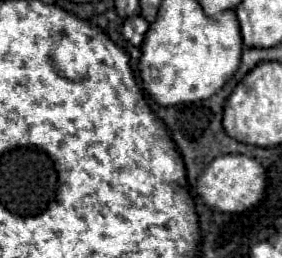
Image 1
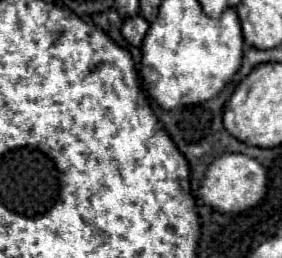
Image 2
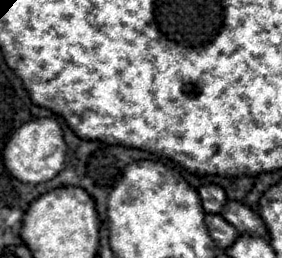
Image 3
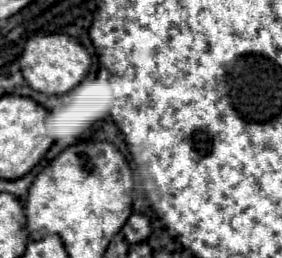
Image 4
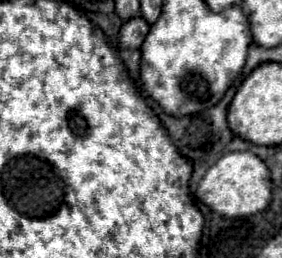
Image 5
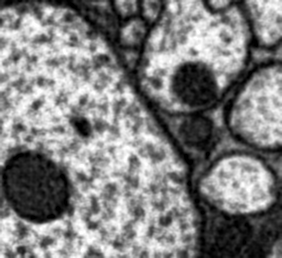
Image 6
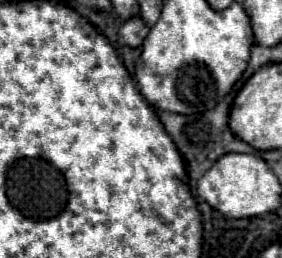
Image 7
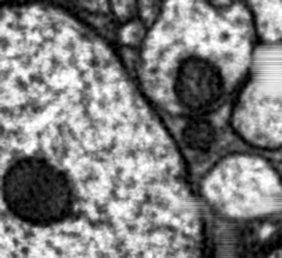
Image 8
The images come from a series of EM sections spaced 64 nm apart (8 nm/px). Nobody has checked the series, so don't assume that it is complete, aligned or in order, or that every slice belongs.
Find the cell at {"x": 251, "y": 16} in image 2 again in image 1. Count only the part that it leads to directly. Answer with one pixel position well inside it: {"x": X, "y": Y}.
{"x": 268, "y": 9}

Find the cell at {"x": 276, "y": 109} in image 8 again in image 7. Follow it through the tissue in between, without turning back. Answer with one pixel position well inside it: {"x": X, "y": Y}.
{"x": 272, "y": 109}

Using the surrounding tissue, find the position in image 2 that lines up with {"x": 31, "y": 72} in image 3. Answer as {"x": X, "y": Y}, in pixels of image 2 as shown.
{"x": 185, "y": 245}

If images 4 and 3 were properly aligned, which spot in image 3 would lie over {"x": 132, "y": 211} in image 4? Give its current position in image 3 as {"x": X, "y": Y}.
{"x": 197, "y": 190}

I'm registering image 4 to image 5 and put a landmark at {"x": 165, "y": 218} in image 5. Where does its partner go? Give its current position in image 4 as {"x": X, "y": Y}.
{"x": 127, "y": 38}

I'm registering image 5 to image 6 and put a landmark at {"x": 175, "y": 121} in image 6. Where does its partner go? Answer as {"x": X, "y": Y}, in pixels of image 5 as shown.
{"x": 177, "y": 124}

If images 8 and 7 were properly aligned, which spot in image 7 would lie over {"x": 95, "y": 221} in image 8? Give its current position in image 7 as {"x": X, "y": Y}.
{"x": 96, "y": 220}

